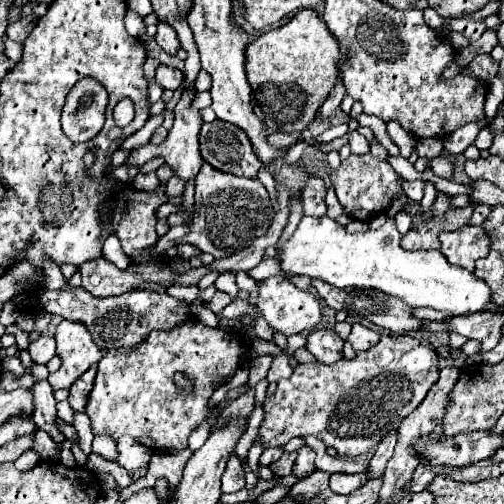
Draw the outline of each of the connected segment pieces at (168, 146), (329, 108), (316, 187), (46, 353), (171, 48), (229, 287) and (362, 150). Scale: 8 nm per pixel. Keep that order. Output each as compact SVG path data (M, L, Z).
M184 94L180 98L180 102L176 104L176 120L174 120L174 126L170 128L166 140L162 144L144 144L144 146L138 146L130 152L130 156L124 160L126 166L140 167L152 158L156 156L162 156L166 160L166 164L172 168L174 176L178 176L180 180L188 182L188 180L194 180L204 164L202 156L200 156L200 148L198 148L198 132L200 132L200 126L202 126L202 120L200 120L200 112L190 108L190 100L192 100L192 94Z
M338 80L338 84L332 88L332 92L330 92L328 100L322 104L318 118L320 118L320 120L330 120L330 118L334 116L334 112L340 108L340 104L342 104L344 96L346 96L346 92L344 92L344 86L342 86L342 82Z
M308 172L308 180L306 180L304 188L302 188L304 214L306 216L322 216L326 212L324 196L326 196L326 184L324 184L324 180L320 176Z
M42 334L36 342L32 342L28 346L28 352L34 358L34 362L46 364L56 354L56 340L54 340L54 336L44 336Z
M158 20L158 22L156 22L156 28L158 28L158 32L156 32L154 40L156 40L168 54L176 54L176 50L180 48L176 30L174 30L168 22L164 22L164 20Z
M222 272L222 274L216 278L214 286L216 286L218 290L226 290L232 298L236 298L238 288L236 288L236 274L234 274L234 272Z
M357 131L353 132L349 138L351 152L356 155L368 153L370 146L366 138Z

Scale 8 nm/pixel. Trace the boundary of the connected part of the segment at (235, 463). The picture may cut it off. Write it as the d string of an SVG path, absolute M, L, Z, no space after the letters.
M233 453L227 462L226 472L222 474L221 490L224 490L224 492L238 492L244 487L244 470L238 456Z

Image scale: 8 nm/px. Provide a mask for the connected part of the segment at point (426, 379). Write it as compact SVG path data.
M382 336L380 342L366 350L358 352L352 360L338 360L336 364L300 364L288 380L278 382L278 390L272 398L264 402L264 422L258 430L258 438L264 446L286 444L294 436L316 436L326 446L338 450L338 456L344 460L366 454L376 448L380 440L398 428L398 424L418 408L418 404L428 394L430 386L438 380L438 354L430 342L416 336Z

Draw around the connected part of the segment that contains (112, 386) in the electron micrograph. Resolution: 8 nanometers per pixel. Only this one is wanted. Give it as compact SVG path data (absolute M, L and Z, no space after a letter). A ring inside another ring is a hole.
M198 318L186 320L186 324L172 330L154 330L134 348L108 350L98 362L94 388L86 402L92 432L96 436L108 434L114 440L132 436L154 452L184 450L190 432L204 420L216 418L216 410L210 406L216 380L232 378L240 362L246 362L246 354L248 346L236 332L210 328ZM176 372L194 378L196 388L192 394L176 394Z

